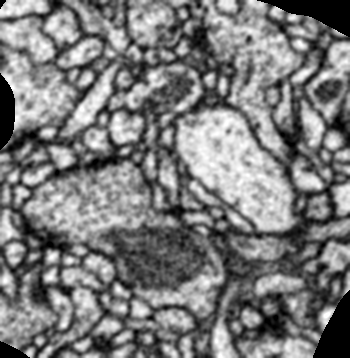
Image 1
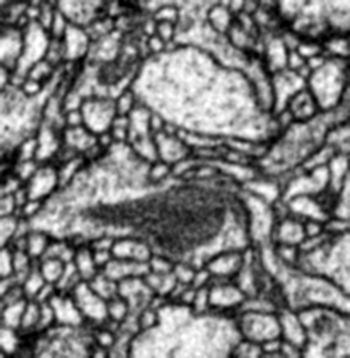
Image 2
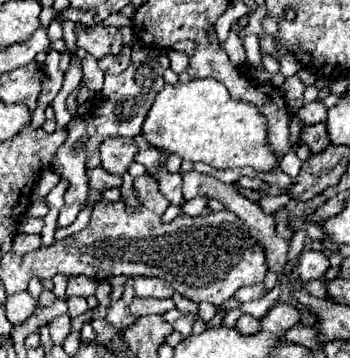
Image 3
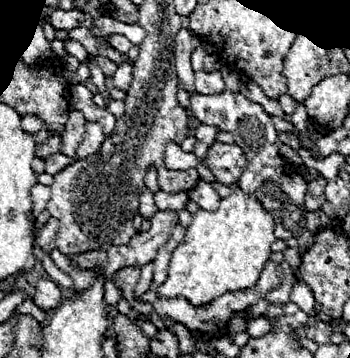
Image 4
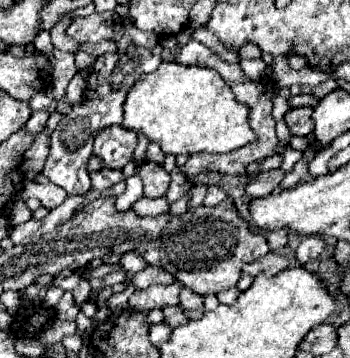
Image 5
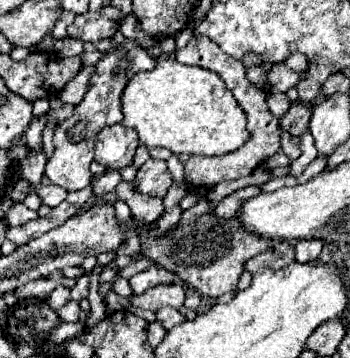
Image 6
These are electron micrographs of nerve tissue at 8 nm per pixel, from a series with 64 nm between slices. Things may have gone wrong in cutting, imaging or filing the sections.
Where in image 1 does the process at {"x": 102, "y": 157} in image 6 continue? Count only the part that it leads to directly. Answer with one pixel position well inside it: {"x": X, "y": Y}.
{"x": 125, "y": 128}

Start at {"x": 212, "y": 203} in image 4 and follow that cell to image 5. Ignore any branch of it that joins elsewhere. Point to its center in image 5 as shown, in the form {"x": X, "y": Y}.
{"x": 154, "y": 151}

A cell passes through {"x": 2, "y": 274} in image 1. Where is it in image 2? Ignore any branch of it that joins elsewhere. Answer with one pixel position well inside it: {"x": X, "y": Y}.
{"x": 66, "y": 313}

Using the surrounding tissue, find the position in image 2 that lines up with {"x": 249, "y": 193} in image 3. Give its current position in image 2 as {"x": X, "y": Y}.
{"x": 229, "y": 161}

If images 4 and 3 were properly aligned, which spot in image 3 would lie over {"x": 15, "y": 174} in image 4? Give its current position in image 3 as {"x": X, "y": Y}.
{"x": 213, "y": 344}

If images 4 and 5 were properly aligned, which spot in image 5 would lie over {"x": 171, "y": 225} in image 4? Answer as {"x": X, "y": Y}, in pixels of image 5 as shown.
{"x": 194, "y": 166}

